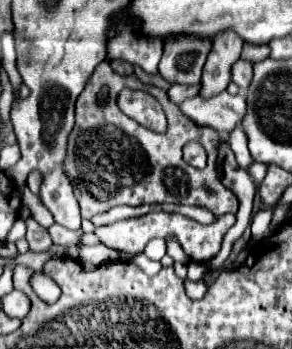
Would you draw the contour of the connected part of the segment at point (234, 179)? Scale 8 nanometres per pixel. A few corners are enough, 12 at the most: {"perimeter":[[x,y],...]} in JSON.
{"perimeter":[[226,140],[218,144],[222,184],[240,200],[236,224],[207,265],[222,268],[252,216],[256,186],[238,168]]}

